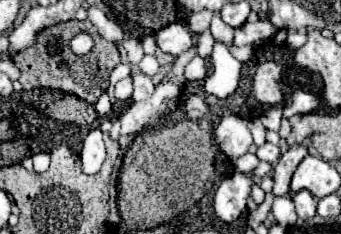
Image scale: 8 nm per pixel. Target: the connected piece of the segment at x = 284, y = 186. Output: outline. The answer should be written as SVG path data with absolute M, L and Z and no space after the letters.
M290 146L286 154L278 160L274 166L274 196L288 196L290 192L290 180L296 170L296 166L306 158L306 148L304 146Z

